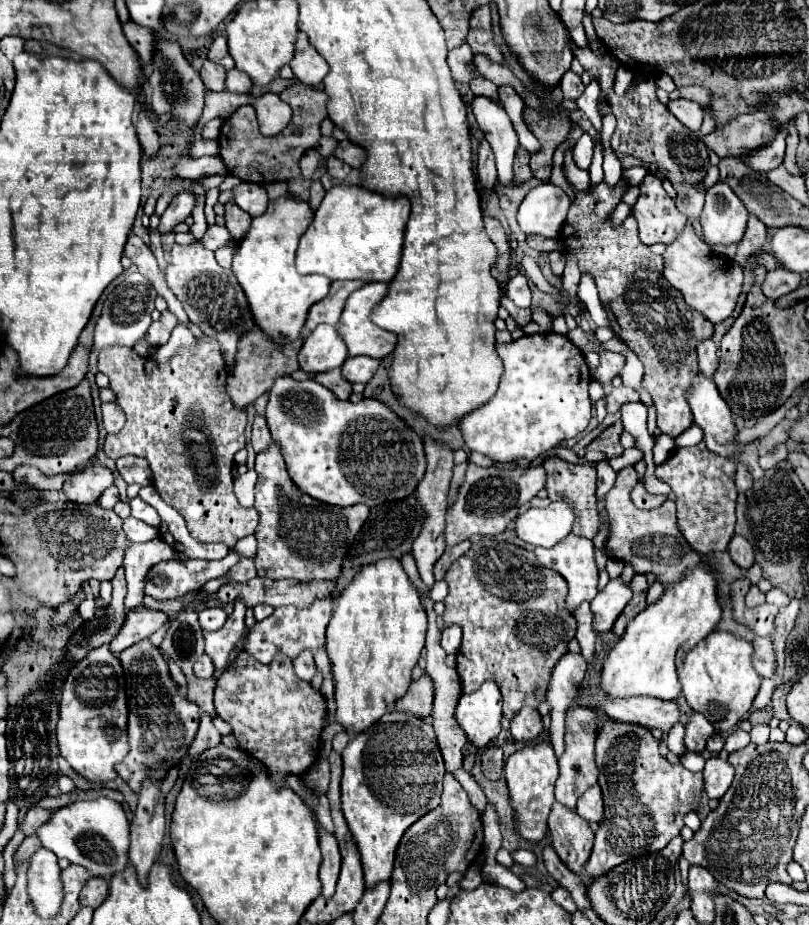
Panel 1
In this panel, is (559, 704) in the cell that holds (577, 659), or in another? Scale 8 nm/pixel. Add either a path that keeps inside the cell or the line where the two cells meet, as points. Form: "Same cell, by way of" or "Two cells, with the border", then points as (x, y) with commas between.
Same cell, by way of (557, 691)

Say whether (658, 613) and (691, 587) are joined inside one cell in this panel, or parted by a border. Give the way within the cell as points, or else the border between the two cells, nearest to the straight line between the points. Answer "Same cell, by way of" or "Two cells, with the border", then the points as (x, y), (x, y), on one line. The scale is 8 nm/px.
Same cell, by way of (685, 605)

